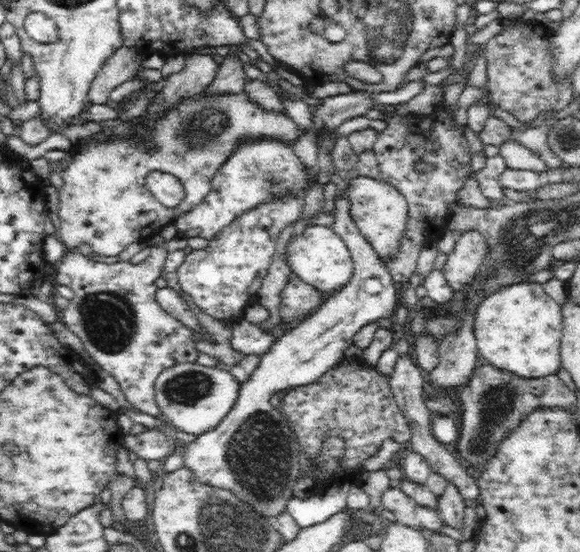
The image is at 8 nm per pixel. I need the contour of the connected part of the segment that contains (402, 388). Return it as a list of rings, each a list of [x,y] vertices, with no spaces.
[[[408,355],[402,356],[395,365],[395,370],[390,376],[393,399],[403,413],[403,417],[411,427],[410,446],[416,454],[424,456],[425,461],[431,467],[431,471],[441,474],[449,483],[458,488],[458,492],[466,500],[476,500],[481,496],[477,482],[468,474],[467,468],[460,462],[450,447],[441,444],[432,433],[431,415],[424,401],[424,386],[426,384],[425,373],[422,372]]]

